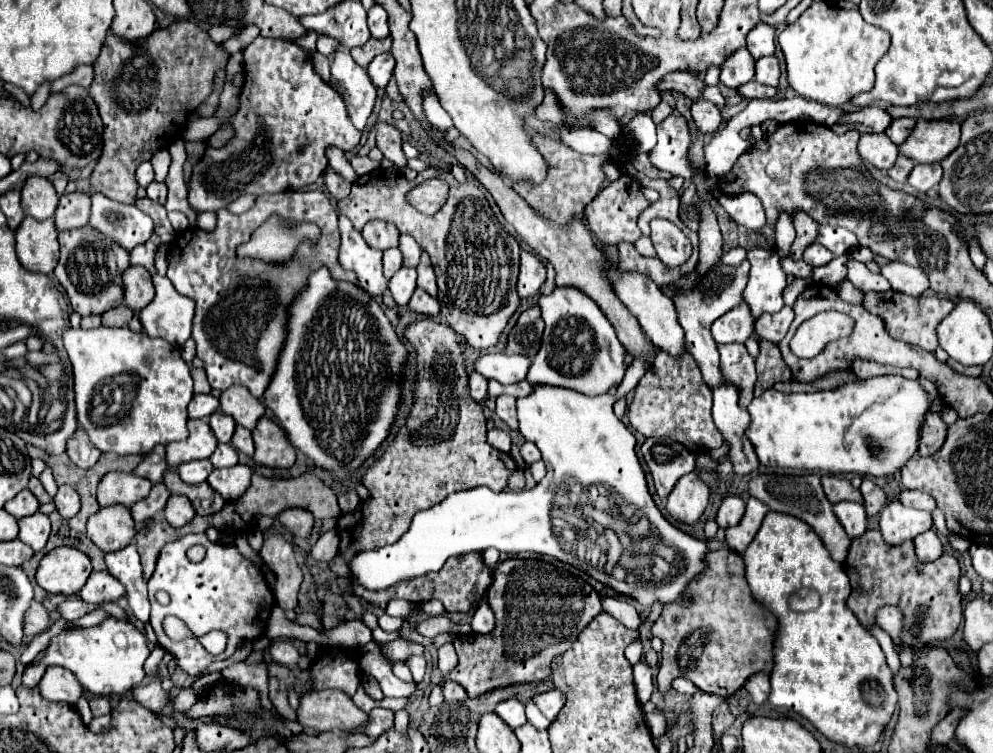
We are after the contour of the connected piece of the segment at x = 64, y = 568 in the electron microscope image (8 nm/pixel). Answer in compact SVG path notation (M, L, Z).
M54 548L38 566L36 582L50 594L76 596L92 572L90 558L76 548Z

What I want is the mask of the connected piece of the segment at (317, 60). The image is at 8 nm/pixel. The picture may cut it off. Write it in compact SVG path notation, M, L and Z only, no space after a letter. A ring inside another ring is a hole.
M315 52L312 55L312 62L315 71L321 76L321 78L329 85L330 84L330 59L326 56Z

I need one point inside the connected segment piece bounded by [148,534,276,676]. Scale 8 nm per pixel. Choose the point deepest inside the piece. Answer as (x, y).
(225, 591)

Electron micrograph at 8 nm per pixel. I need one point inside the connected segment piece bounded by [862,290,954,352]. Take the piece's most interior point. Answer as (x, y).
(913, 320)

